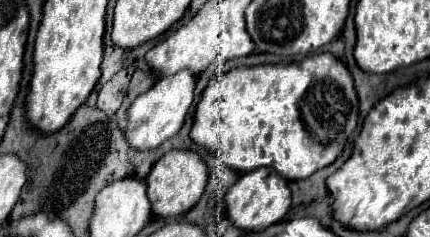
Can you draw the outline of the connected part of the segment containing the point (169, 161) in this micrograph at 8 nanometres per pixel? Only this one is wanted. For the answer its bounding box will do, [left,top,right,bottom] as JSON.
[146,150,208,218]

